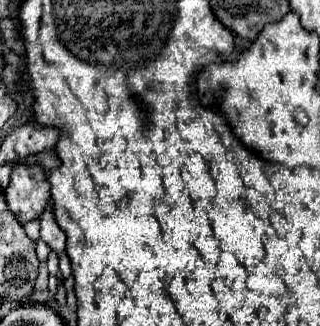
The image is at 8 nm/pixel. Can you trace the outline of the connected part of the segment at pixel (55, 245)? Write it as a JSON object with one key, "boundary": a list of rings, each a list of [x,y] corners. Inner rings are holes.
{"boundary":[[[45,209],[40,217],[40,236],[45,243],[49,243],[53,251],[65,251],[65,233],[57,225],[53,209]]]}

